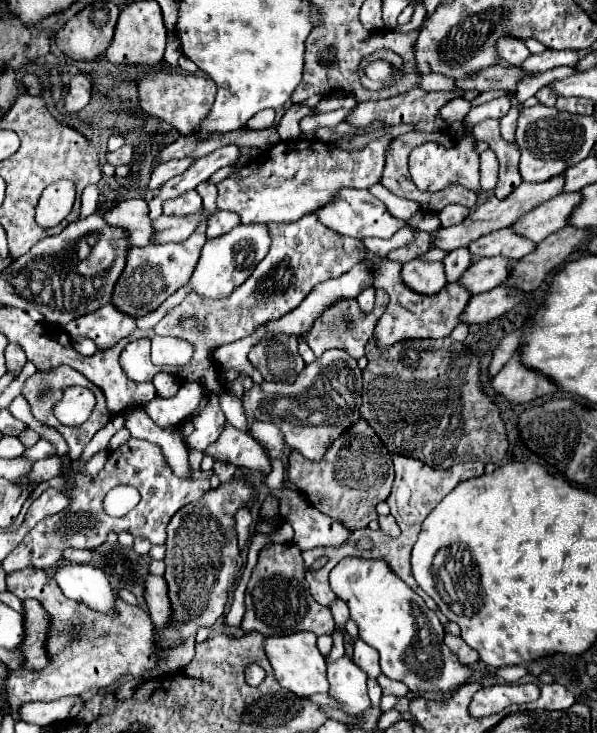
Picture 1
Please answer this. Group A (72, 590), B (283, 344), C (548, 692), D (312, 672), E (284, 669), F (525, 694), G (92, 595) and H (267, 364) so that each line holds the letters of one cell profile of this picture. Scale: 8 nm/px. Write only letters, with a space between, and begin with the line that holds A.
A G
B H
C
D E
F

